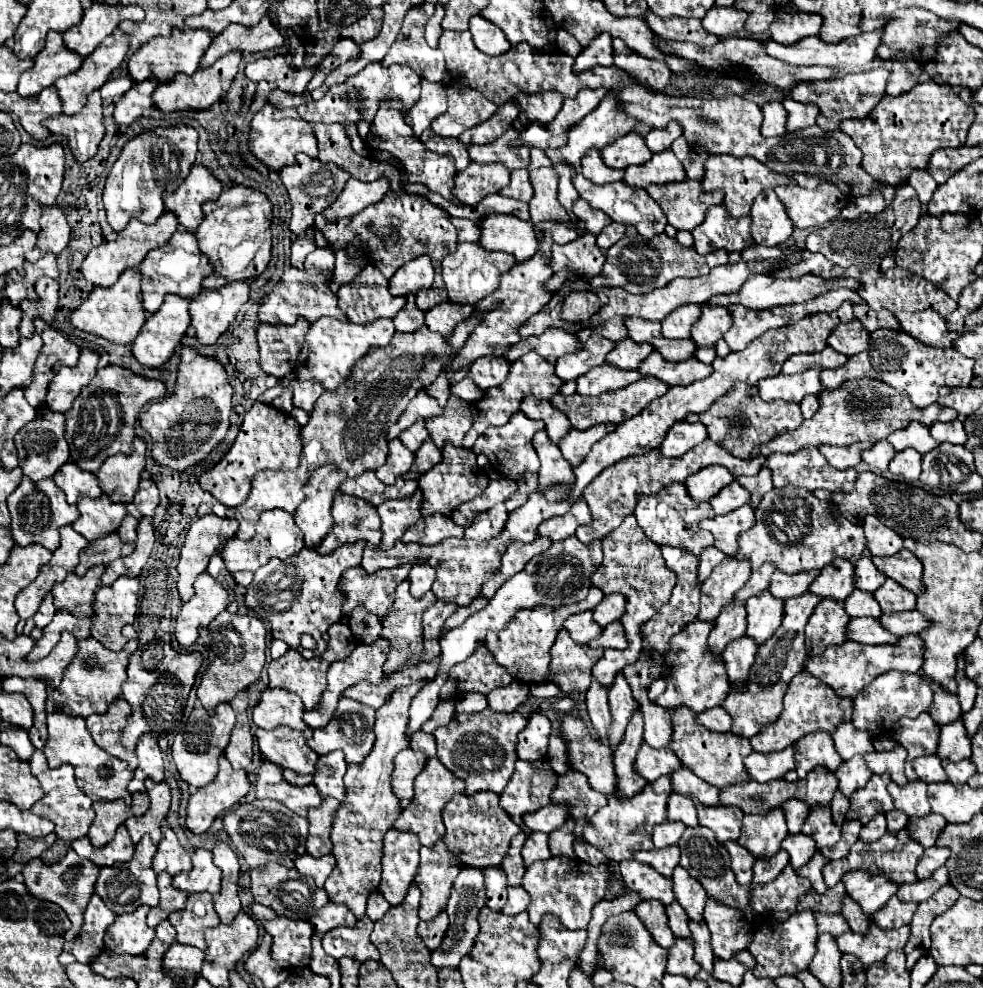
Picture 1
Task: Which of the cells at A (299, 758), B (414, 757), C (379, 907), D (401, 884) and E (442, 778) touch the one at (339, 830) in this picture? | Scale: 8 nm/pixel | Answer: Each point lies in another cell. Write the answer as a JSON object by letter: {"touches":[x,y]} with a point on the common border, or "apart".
{"A":"apart","B":{"touches":[391,777]},"C":{"touches":[367,900]},"D":{"touches":[382,857]},"E":{"touches":[396,817]}}

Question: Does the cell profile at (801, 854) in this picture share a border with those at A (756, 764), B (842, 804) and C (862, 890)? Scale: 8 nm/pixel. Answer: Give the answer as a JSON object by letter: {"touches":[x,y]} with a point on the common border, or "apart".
{"A":"apart","B":"apart","C":"apart"}

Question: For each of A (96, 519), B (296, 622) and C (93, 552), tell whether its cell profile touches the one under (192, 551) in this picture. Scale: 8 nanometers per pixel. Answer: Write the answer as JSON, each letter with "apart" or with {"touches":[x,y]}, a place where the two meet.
{"A":"apart","B":"apart","C":"apart"}

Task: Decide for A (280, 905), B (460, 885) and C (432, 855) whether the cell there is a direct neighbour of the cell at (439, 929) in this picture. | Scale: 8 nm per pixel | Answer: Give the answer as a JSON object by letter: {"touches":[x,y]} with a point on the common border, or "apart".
{"A":"apart","B":{"touches":[445,932]},"C":{"touches":[432,918]}}

